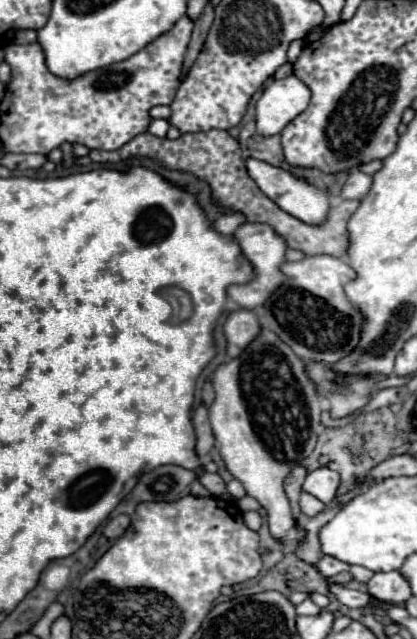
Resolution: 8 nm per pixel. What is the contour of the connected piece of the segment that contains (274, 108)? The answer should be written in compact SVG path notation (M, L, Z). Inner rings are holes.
M297 76L273 80L273 84L263 90L263 96L255 106L255 124L259 136L279 134L299 112L307 108L309 98L309 88Z

